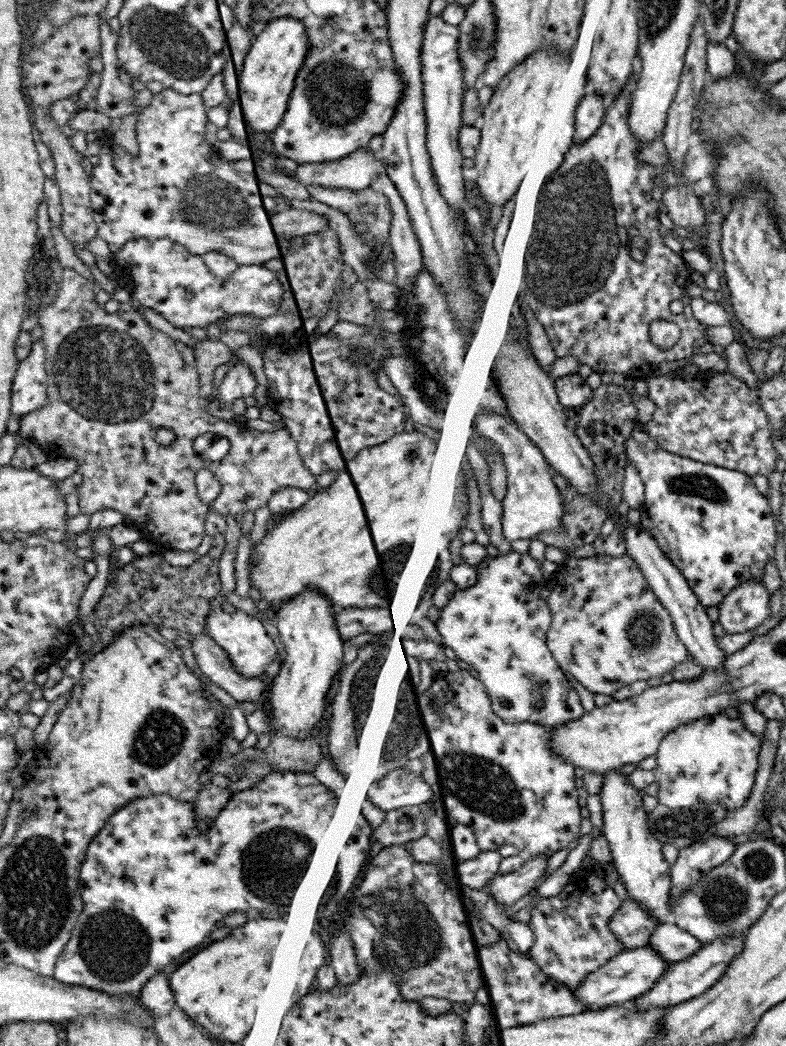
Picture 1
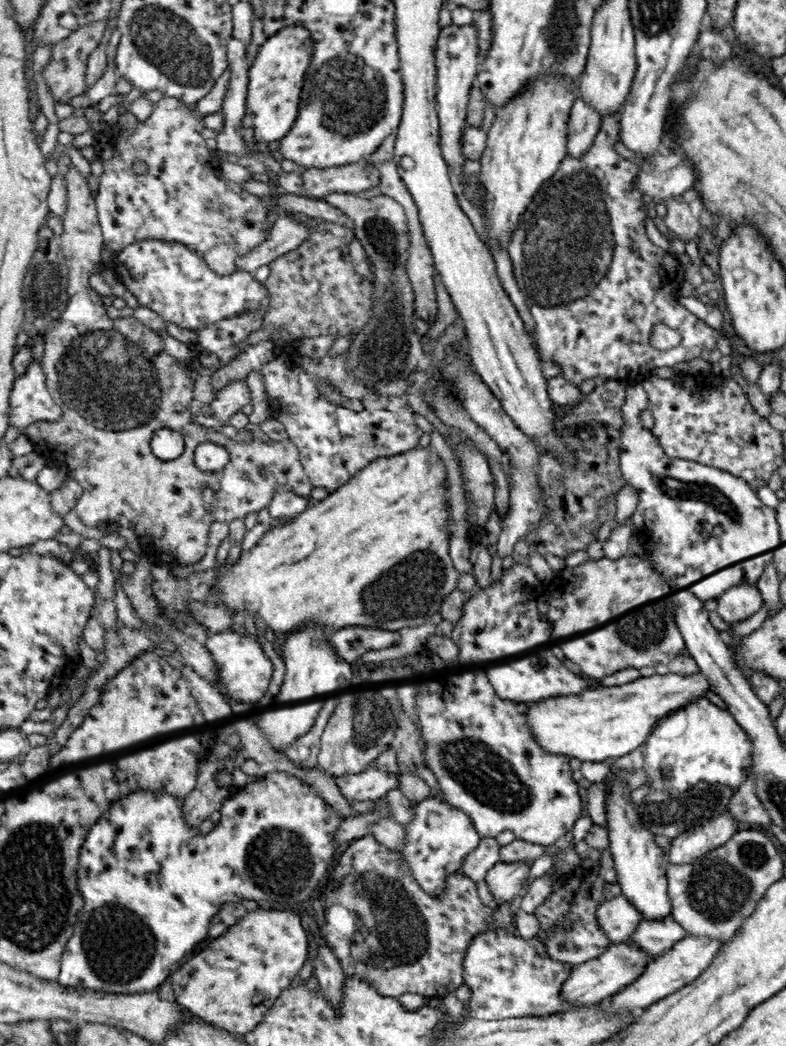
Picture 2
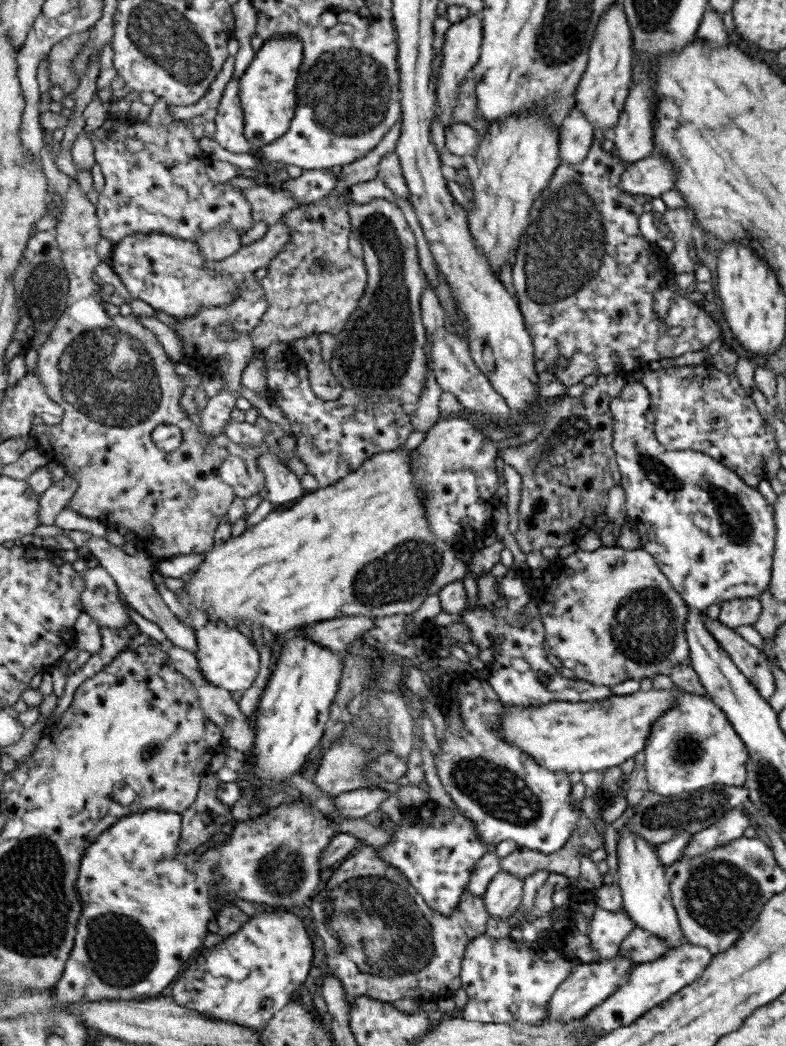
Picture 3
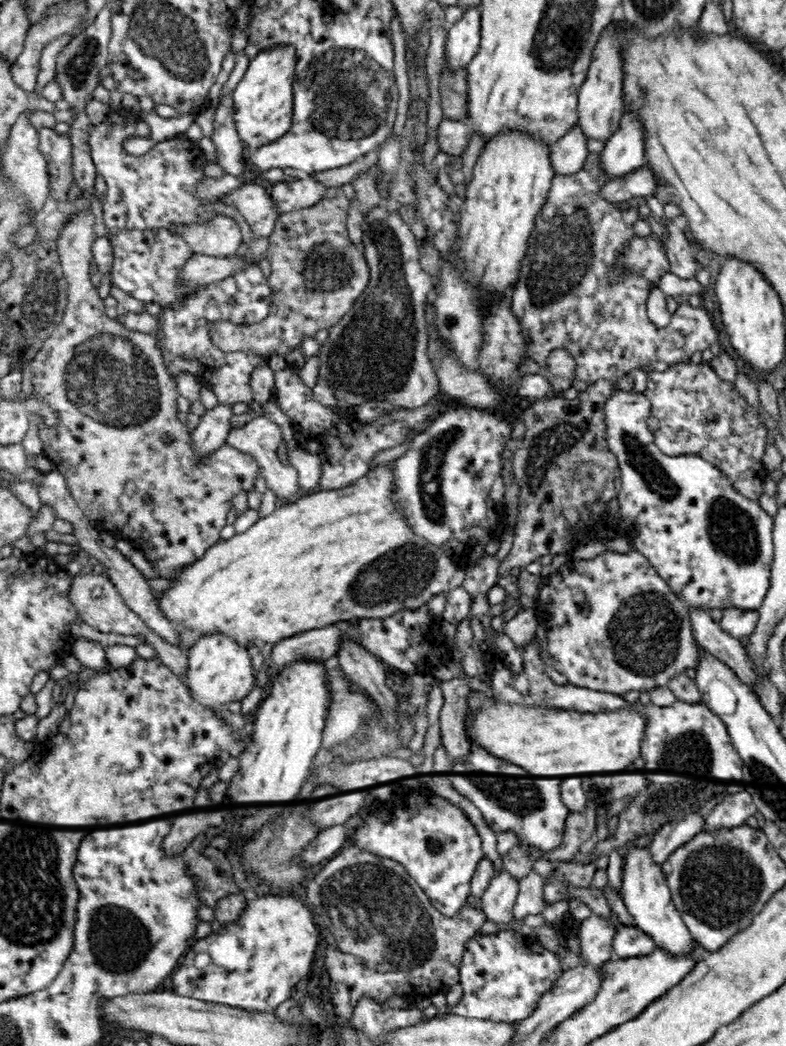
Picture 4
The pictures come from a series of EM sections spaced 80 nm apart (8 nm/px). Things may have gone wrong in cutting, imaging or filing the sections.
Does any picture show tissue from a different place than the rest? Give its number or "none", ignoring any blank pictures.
none

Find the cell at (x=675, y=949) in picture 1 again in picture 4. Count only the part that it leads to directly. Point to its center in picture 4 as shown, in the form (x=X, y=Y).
(x=628, y=942)

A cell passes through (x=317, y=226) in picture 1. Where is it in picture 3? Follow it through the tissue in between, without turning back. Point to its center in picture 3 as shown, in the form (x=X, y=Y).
(x=250, y=259)

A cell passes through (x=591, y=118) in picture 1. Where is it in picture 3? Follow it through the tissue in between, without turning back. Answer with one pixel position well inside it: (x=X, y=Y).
(x=575, y=137)

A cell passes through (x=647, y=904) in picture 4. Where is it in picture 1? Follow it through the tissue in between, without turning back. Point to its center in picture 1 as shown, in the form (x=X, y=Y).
(x=636, y=855)

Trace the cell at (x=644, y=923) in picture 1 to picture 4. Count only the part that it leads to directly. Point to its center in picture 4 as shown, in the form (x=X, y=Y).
(x=596, y=934)

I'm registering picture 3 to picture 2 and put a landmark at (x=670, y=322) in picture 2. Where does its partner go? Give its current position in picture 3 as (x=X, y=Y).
(x=668, y=316)

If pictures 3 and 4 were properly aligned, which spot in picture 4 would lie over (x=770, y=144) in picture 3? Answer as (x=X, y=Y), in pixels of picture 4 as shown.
(x=770, y=145)

